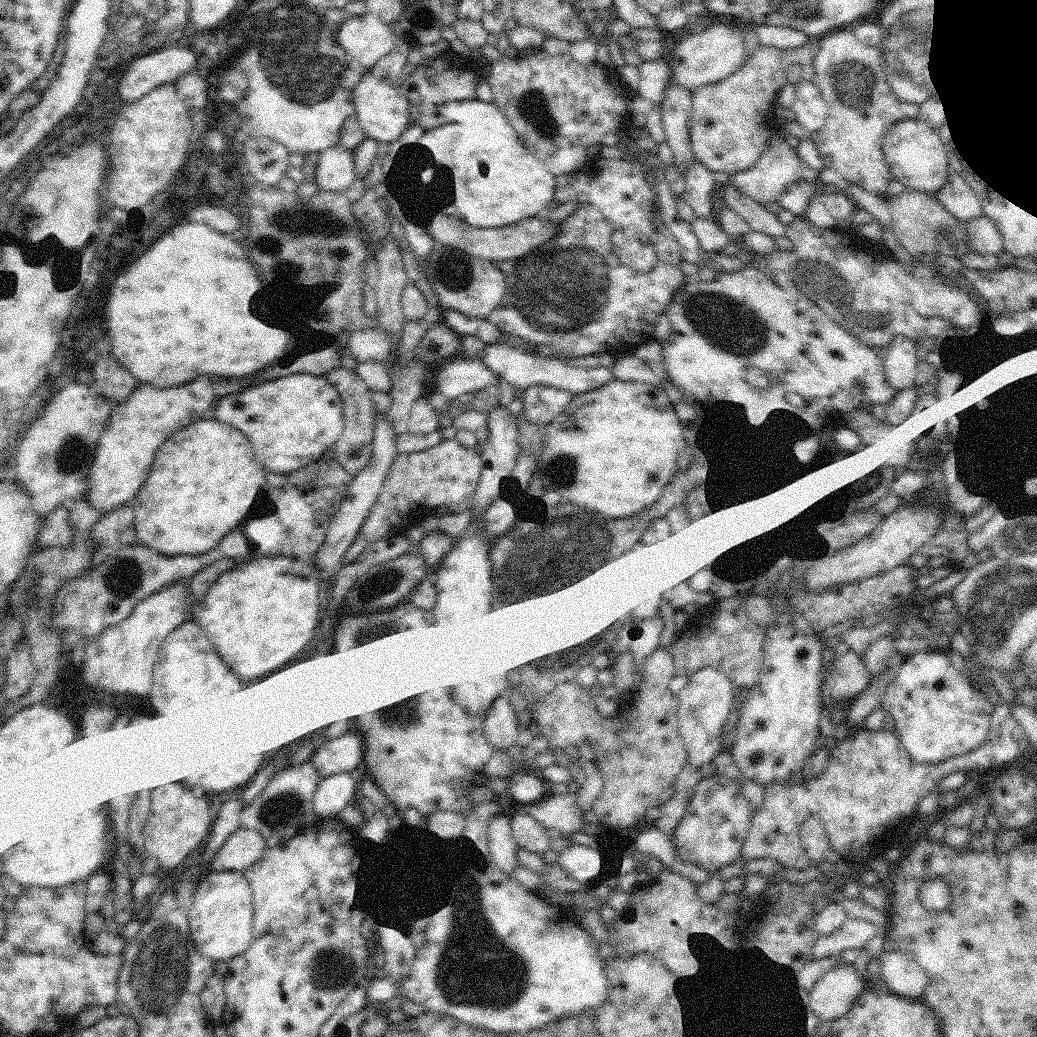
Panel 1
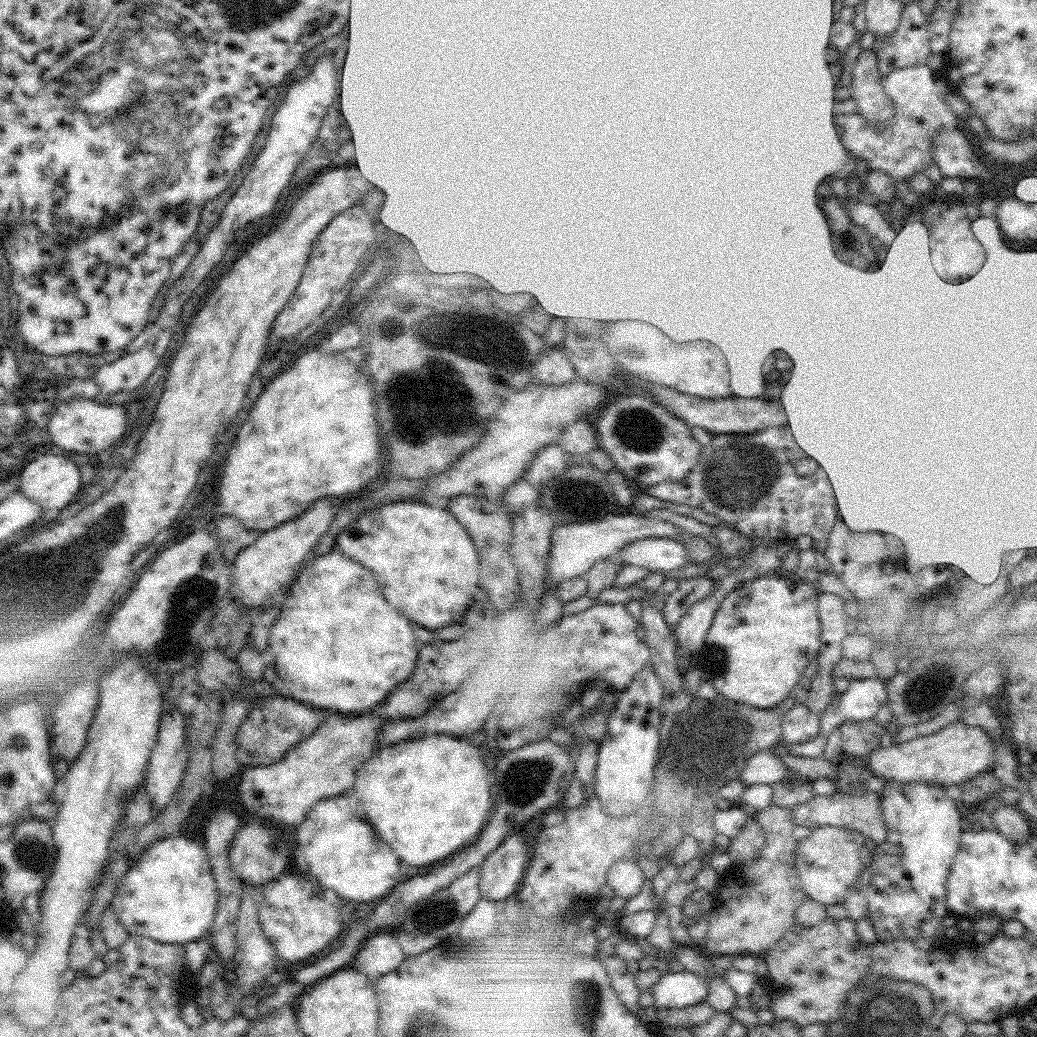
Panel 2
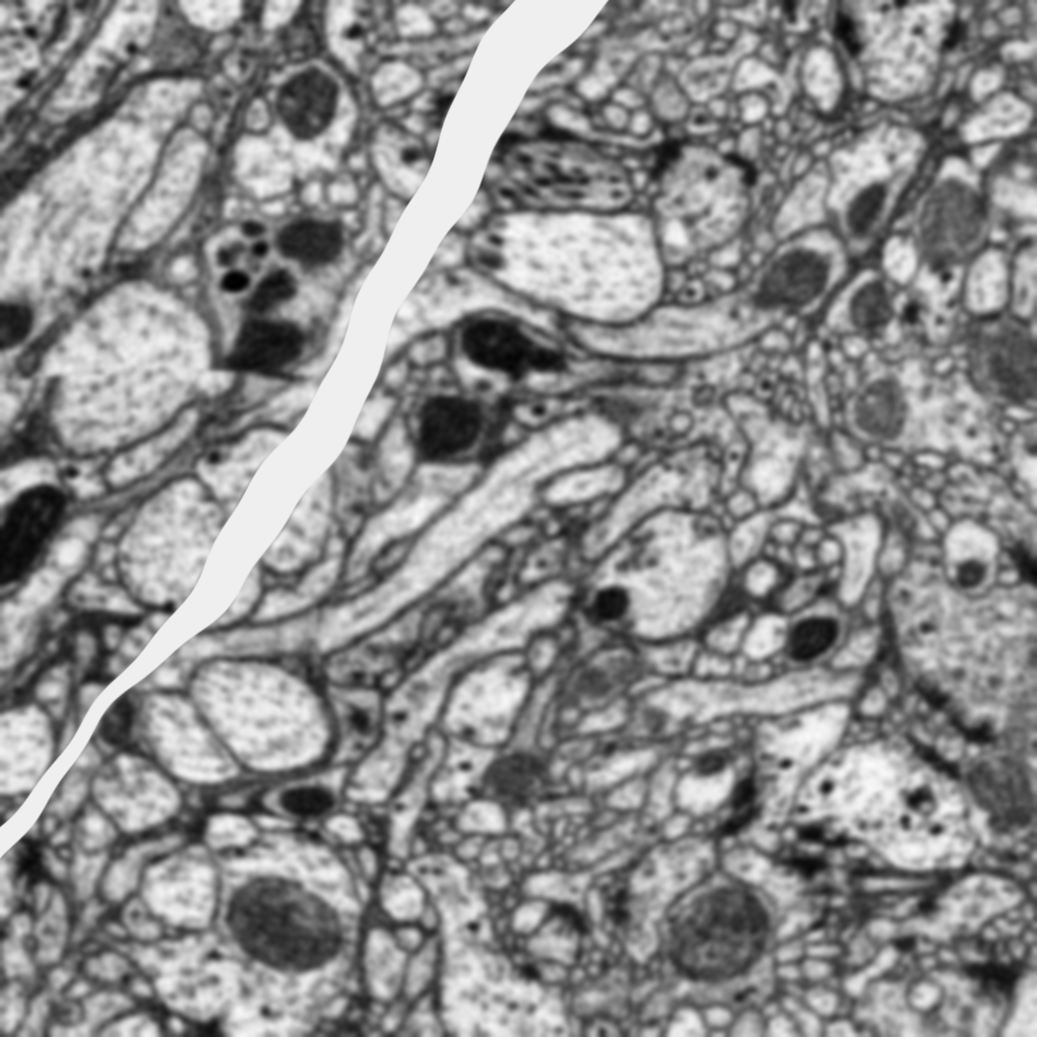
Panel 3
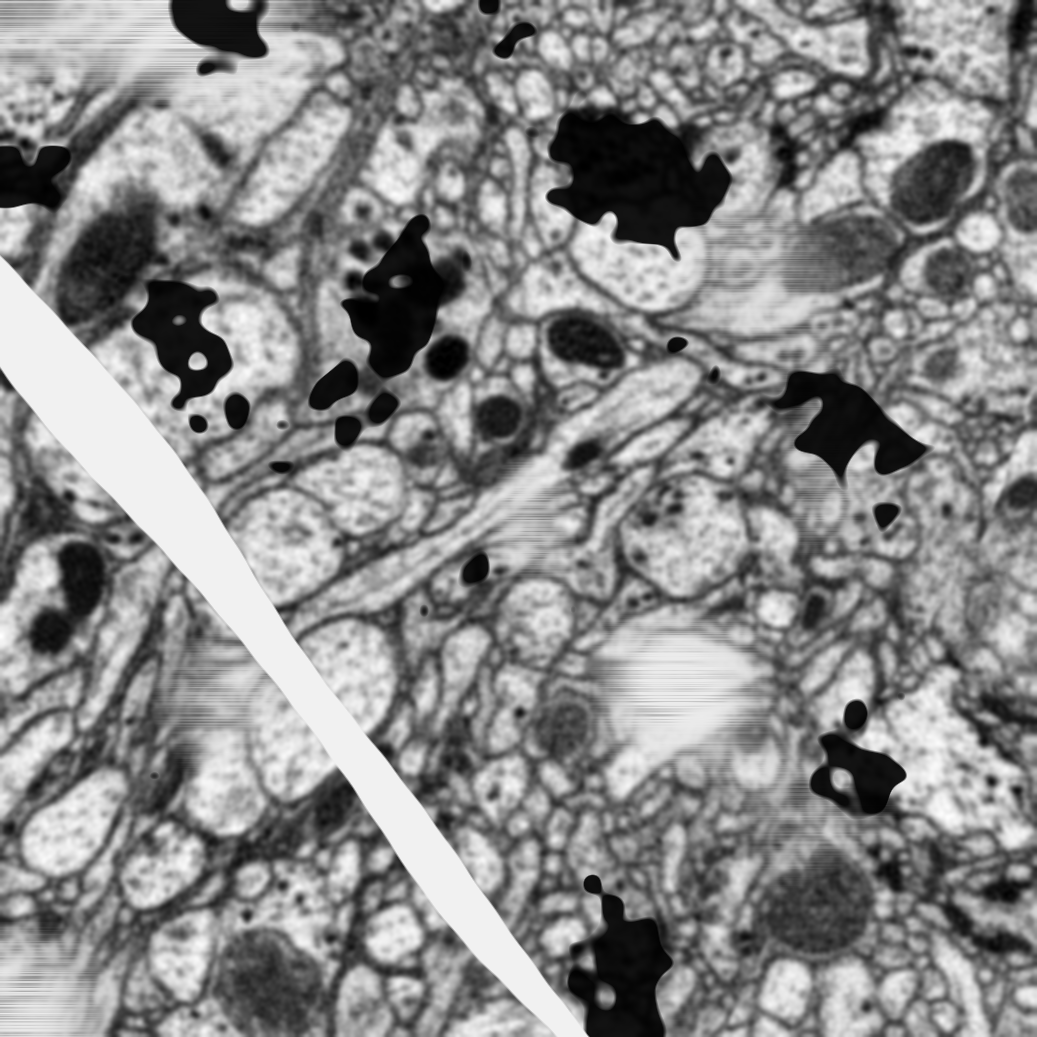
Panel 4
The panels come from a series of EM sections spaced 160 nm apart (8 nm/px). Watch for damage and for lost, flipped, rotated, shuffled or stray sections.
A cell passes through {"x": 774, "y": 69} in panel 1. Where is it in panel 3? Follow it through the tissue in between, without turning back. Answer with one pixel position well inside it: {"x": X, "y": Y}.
{"x": 806, "y": 272}

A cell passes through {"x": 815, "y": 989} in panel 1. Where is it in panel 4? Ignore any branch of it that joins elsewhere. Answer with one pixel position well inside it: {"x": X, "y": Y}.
{"x": 897, "y": 989}

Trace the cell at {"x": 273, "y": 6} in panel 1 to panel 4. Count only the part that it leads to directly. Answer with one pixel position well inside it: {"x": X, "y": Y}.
{"x": 455, "y": 112}

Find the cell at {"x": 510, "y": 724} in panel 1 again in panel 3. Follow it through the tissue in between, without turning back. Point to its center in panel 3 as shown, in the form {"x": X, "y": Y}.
{"x": 483, "y": 818}

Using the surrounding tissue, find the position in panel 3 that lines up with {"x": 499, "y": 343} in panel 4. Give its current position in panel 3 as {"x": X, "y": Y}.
{"x": 405, "y": 335}

